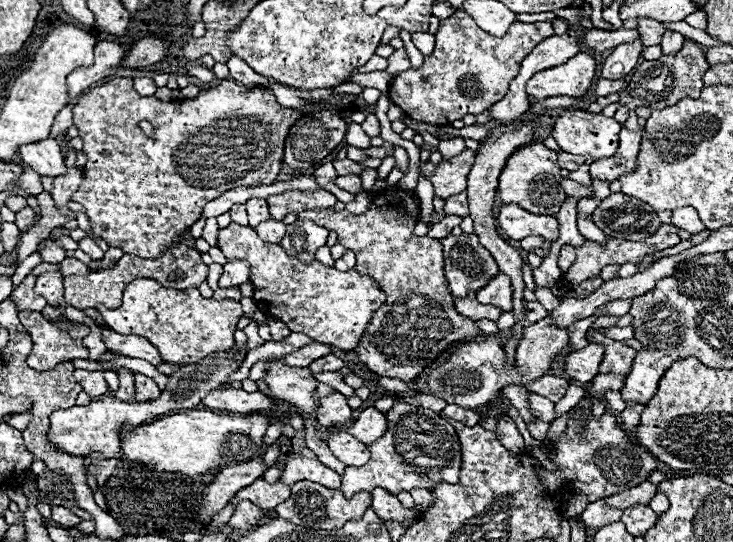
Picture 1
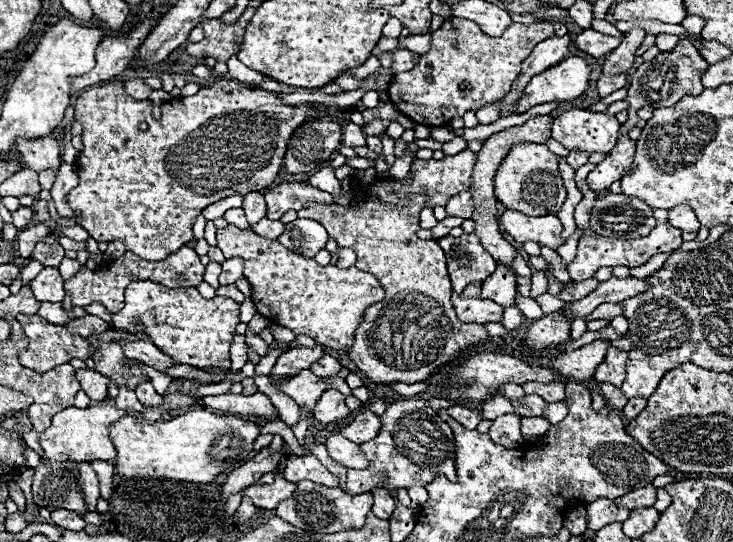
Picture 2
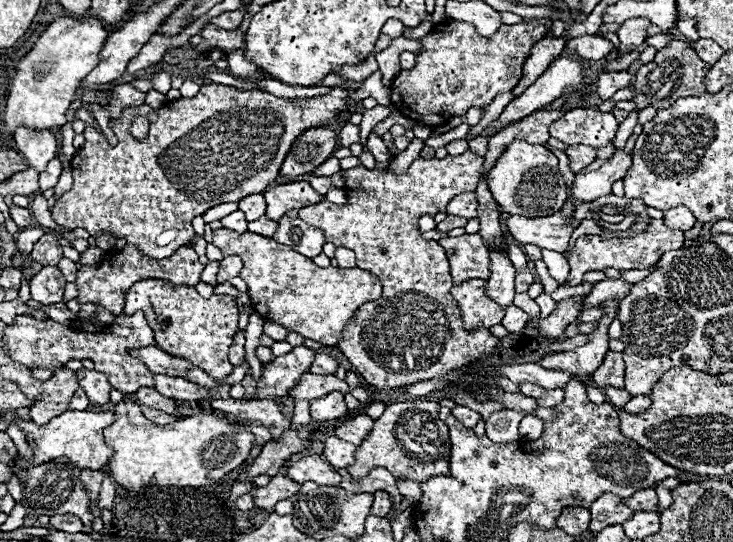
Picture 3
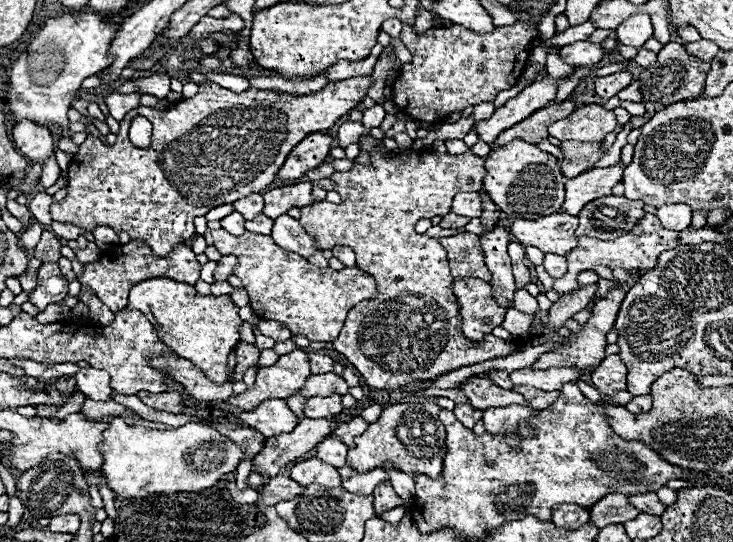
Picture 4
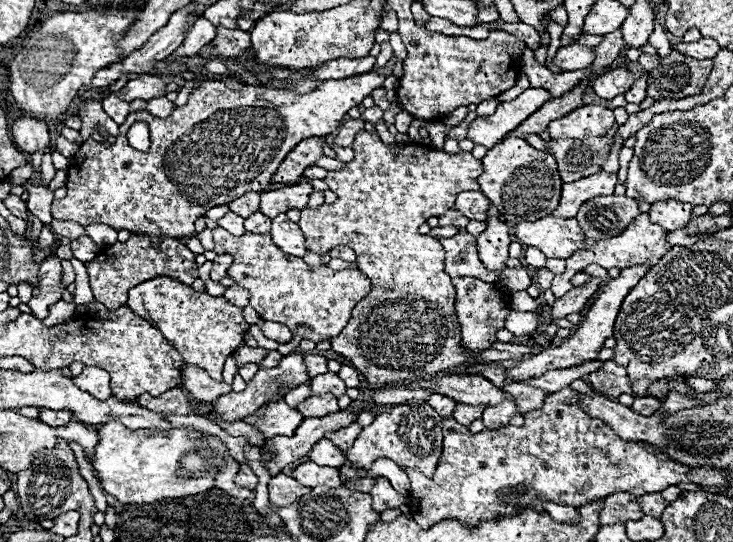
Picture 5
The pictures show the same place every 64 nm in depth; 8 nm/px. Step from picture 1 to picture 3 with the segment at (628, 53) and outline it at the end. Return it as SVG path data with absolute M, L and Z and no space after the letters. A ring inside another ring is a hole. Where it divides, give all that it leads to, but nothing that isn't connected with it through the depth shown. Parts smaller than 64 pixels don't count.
M632 18L632 20L626 20L622 24L622 28L618 30L618 36L620 36L620 48L618 48L618 58L626 56L630 50L638 48L646 38L646 26L650 22L644 20L644 18Z

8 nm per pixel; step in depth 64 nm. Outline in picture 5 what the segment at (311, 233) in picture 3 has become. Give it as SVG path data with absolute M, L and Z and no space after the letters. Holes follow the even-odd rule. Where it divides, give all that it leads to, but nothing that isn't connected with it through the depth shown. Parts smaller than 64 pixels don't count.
M280 214L272 220L272 232L270 232L272 240L282 248L282 252L292 254L302 258L308 248L306 248L306 238L300 232L300 226L296 222L290 222L286 218L286 214Z

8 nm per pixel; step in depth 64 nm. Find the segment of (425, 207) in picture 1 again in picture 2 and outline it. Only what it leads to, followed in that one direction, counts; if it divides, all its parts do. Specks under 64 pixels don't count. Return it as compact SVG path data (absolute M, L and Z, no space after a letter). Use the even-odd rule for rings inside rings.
M426 207L420 212L419 224L421 228L430 230L437 223L438 223L438 220L435 218L432 208Z

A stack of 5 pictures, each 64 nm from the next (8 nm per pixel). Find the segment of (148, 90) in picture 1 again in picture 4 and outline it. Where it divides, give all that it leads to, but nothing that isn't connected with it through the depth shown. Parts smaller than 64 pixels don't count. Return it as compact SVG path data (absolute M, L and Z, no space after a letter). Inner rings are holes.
M112 92L106 96L106 108L108 114L112 118L116 118L118 122L124 118L124 112L130 112L132 108L140 106L140 94L120 94L120 92Z

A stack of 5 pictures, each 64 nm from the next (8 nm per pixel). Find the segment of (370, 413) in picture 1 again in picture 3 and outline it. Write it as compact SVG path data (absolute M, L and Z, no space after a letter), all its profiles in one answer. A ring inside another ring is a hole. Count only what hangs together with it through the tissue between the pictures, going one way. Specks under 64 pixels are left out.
M358 414L356 418L352 420L346 420L338 430L336 430L336 436L346 440L346 442L352 442L356 446L362 444L362 440L370 434L370 430L374 428L374 420L368 416L368 414Z

